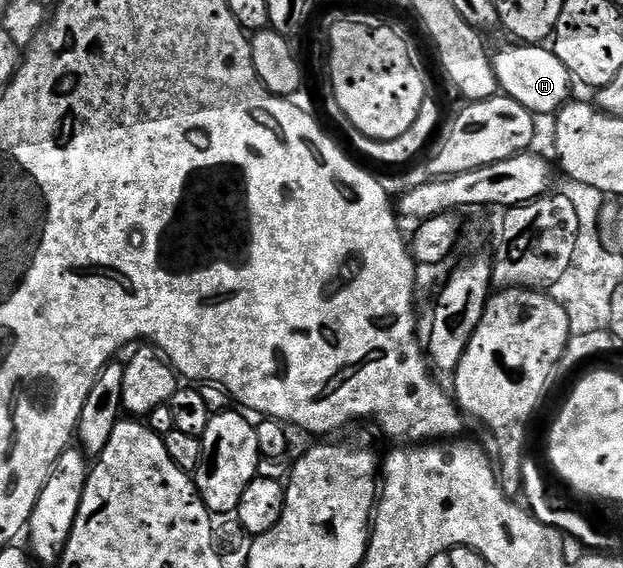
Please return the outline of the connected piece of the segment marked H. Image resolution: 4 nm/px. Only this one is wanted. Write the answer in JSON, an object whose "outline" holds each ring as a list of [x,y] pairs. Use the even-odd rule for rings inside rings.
{"outline":[[[508,42],[496,53],[492,53],[493,69],[497,79],[497,87],[506,96],[510,96],[519,106],[523,106],[534,117],[552,117],[570,103],[569,96],[575,89],[575,81],[567,66],[559,62],[552,47]]]}

